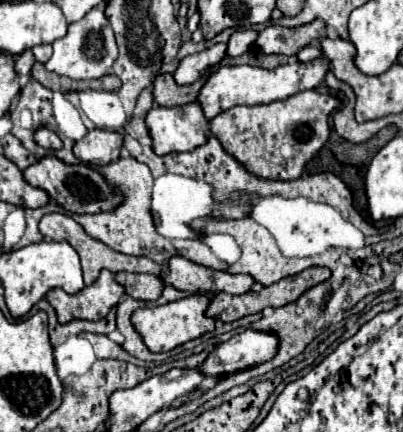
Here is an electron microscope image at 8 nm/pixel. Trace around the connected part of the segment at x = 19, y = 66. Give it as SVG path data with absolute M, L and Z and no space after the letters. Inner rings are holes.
M26 50L26 52L20 54L18 60L16 60L16 74L18 74L18 76L28 76L32 64L34 64L34 54L32 54L32 50Z

